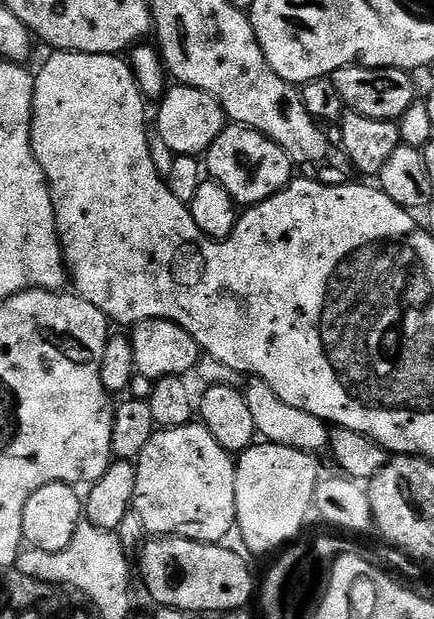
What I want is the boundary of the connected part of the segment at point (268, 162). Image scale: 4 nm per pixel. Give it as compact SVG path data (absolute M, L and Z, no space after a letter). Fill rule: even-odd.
M227 125L220 137L212 141L204 156L204 167L213 182L224 185L234 202L239 205L253 205L283 191L292 178L292 164L288 153L280 149L266 135L250 127Z

